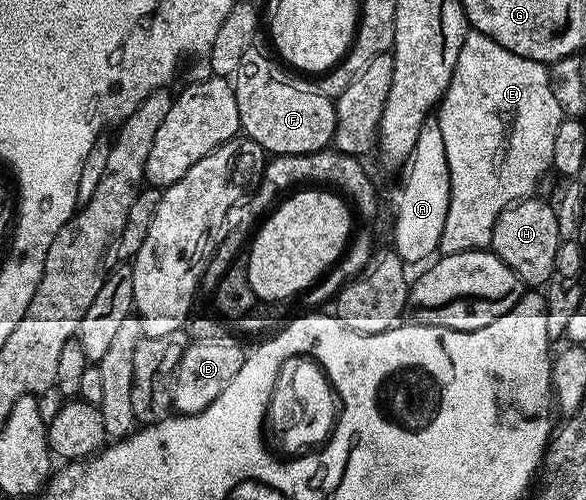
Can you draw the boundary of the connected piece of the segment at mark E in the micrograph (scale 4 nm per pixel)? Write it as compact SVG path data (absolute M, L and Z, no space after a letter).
M467 33L452 72L450 86L437 107L436 115L441 135L444 136L448 171L451 172L451 202L437 253L443 255L485 250L492 240L492 228L500 212L523 198L531 197L538 181L545 176L546 169L549 171L552 166L553 145L564 112L550 87L547 63L516 56L516 52L508 52L508 48L496 44L496 40L483 34Z

